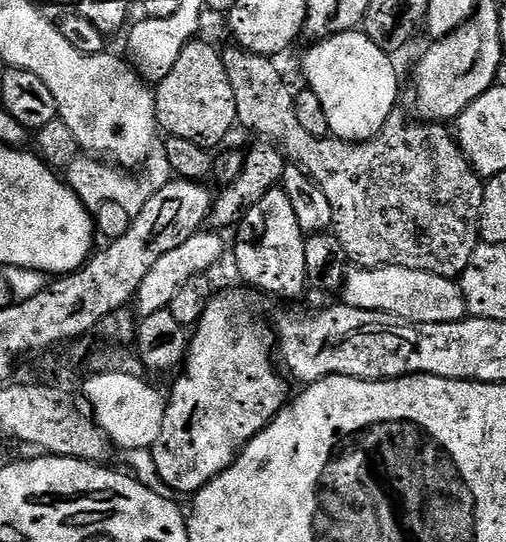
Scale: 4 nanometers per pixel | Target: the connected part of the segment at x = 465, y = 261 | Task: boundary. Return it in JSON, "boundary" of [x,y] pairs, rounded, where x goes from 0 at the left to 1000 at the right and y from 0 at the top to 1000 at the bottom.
{"boundary":[[[484,92],[462,96],[447,96],[443,109],[447,127],[455,138],[458,151],[458,166],[466,173],[466,203],[470,205],[470,229],[486,234],[490,242],[504,244],[510,255],[526,262],[540,262],[547,271],[555,273],[559,282],[579,301],[599,308],[613,319],[623,336],[644,352],[648,365],[656,373],[656,387],[660,389],[660,421],[666,423],[664,434],[668,443],[680,454],[680,461],[692,470],[694,482],[709,494],[765,494],[767,491],[791,491],[806,498],[838,498],[846,506],[862,506],[864,509],[885,509],[905,513],[919,500],[923,491],[933,483],[935,465],[949,448],[945,430],[945,411],[951,406],[951,380],[957,373],[958,351],[955,327],[945,323],[937,304],[929,301],[929,293],[921,290],[913,279],[913,268],[901,256],[899,245],[889,244],[879,227],[848,227],[824,225],[826,229],[785,229],[773,225],[731,258],[721,262],[658,262],[634,251],[619,251],[609,247],[609,240],[601,240],[601,232],[589,216],[589,186],[585,183],[583,164],[573,164],[569,149],[557,142],[557,133],[547,125],[543,113],[530,103],[508,103],[504,96],[488,96]]]}

